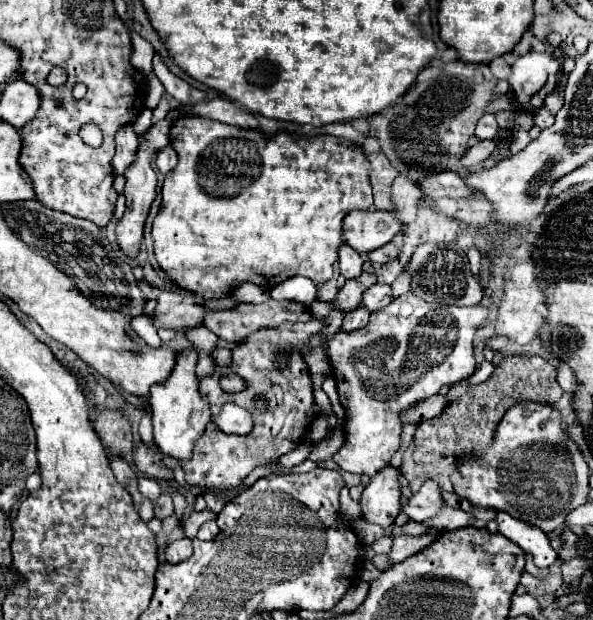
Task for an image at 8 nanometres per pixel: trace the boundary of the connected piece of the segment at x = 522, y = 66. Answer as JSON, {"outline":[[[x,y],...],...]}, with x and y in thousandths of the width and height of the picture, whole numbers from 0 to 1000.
{"outline":[[[890,82],[863,105],[860,147],[870,153],[874,173],[884,179],[907,179],[917,156],[931,150],[944,127],[944,102],[927,85]]]}

